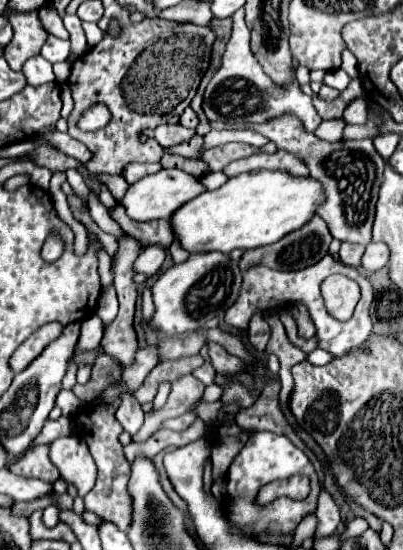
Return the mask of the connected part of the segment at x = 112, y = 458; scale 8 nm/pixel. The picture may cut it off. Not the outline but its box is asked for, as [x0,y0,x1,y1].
[75,386,131,530]

